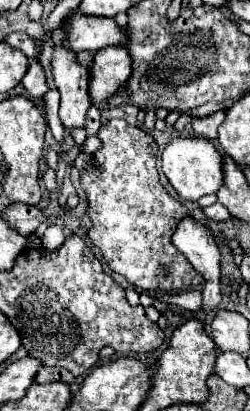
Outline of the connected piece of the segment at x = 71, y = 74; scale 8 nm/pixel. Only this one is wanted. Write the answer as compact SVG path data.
M64 38L54 48L52 74L62 96L60 120L66 134L72 128L84 128L88 108L92 106L88 96L88 70L76 64L76 54L64 46Z

